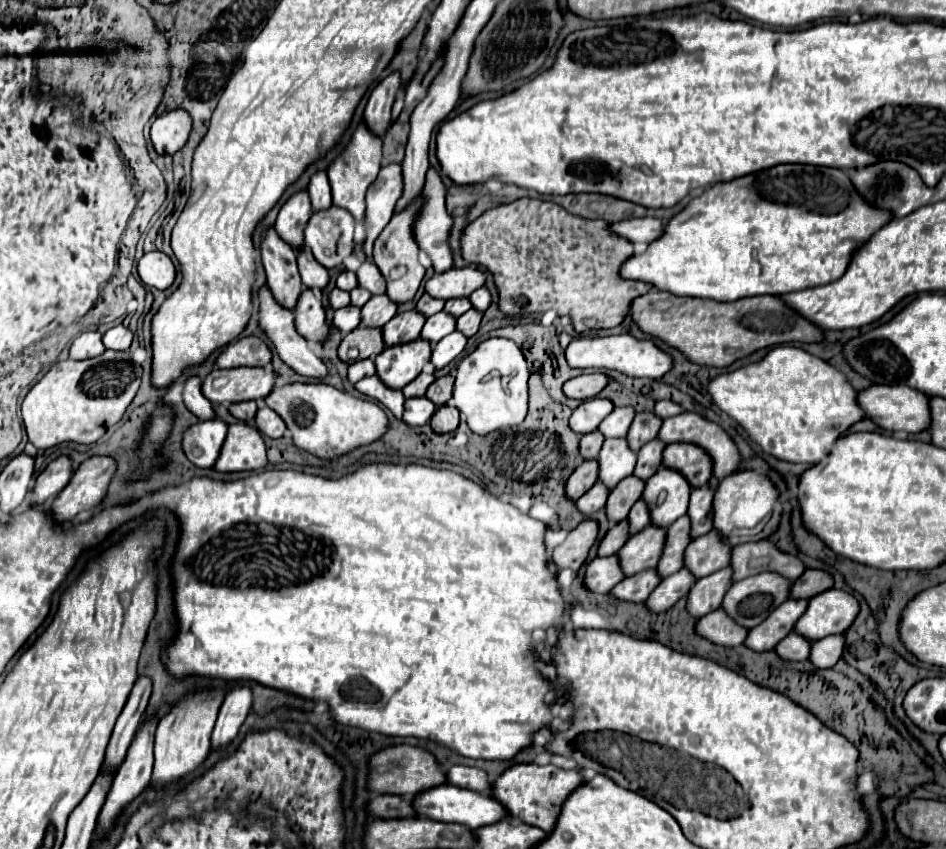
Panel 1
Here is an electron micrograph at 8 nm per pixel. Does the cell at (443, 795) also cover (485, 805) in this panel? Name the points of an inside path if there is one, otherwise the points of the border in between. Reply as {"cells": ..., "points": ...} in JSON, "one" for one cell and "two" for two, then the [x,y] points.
{"cells":"one","points":[[479,800]]}

